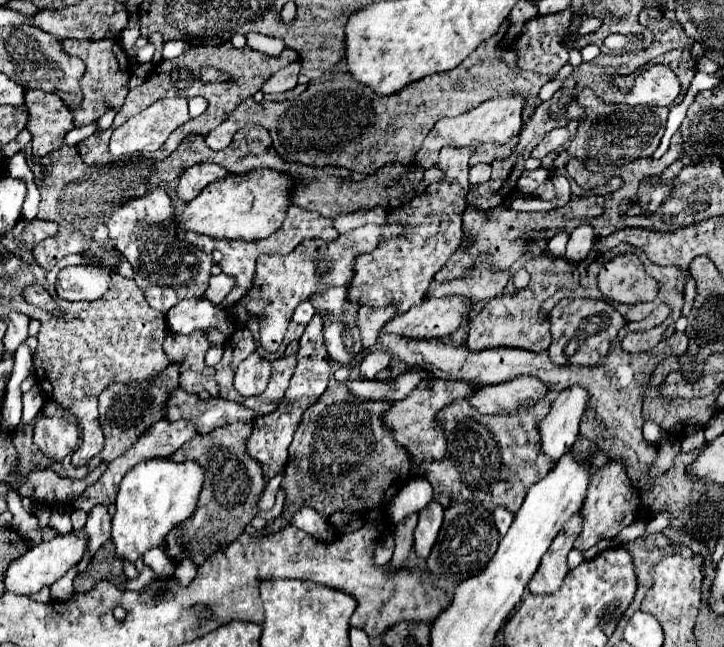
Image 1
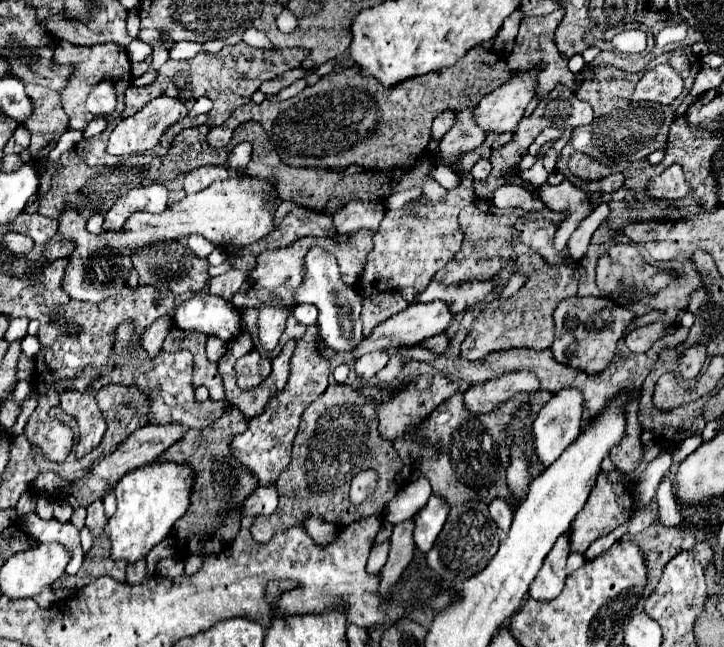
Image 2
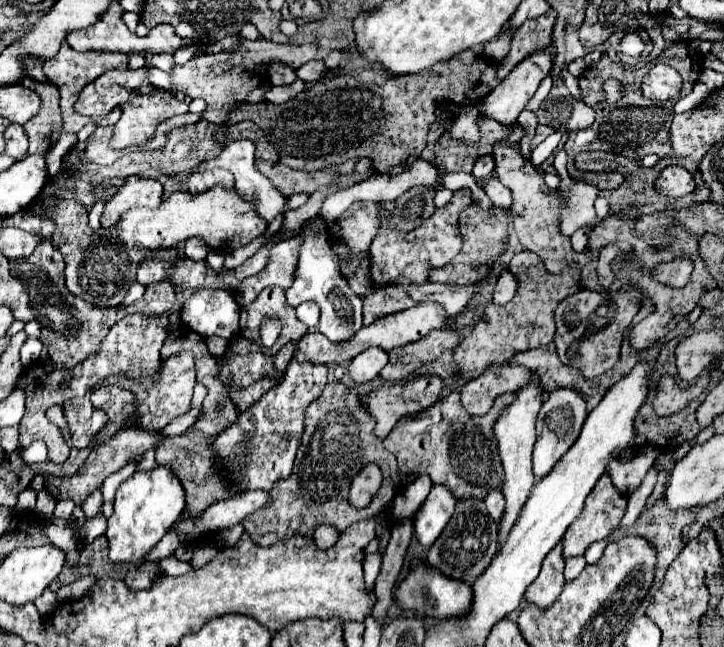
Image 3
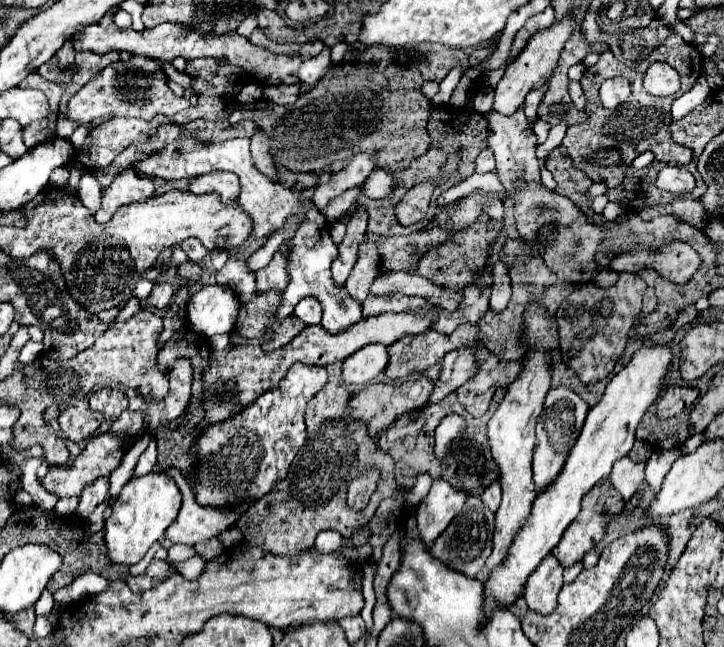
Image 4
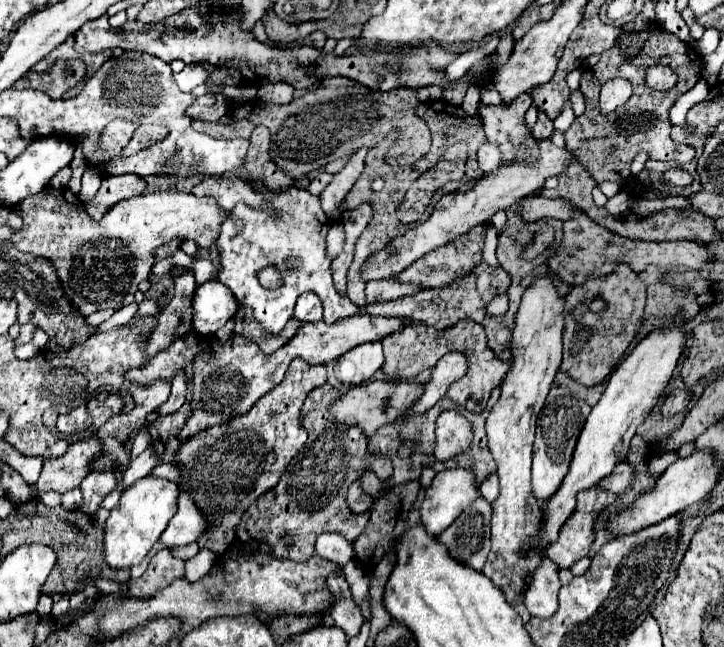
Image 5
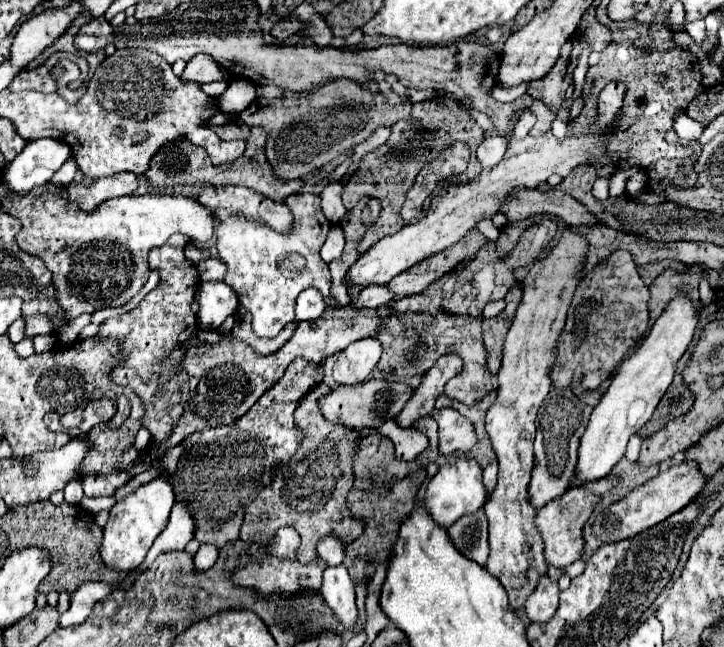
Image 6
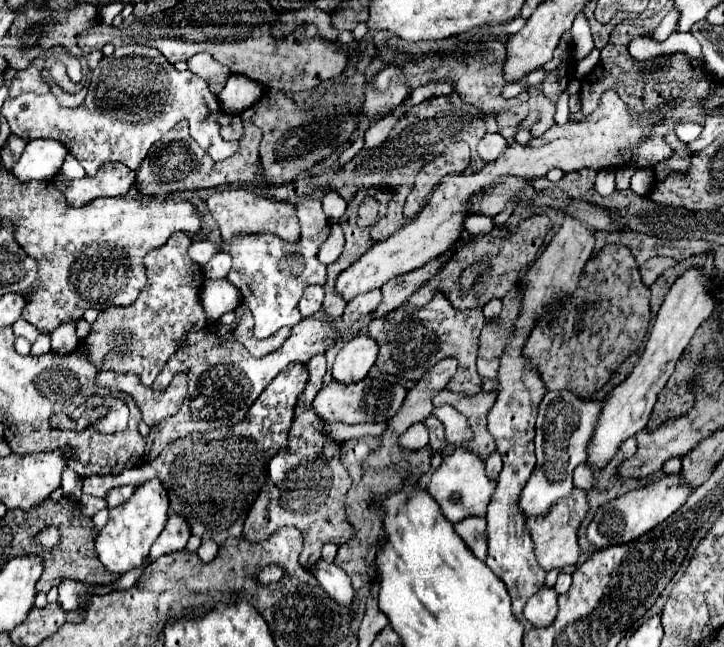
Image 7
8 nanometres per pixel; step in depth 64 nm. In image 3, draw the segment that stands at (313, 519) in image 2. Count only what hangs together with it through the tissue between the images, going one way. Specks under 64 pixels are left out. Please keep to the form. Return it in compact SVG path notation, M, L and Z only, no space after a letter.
M326 524L324 526L316 526L314 534L312 534L312 538L314 538L314 542L316 542L316 546L320 550L326 550L332 544L336 544L338 536L340 536L340 532L336 528L332 528L332 526L326 526Z

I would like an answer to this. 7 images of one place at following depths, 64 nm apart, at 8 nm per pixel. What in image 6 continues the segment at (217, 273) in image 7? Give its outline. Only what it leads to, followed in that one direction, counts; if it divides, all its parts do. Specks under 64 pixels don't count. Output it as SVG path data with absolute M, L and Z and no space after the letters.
M208 258L208 260L200 260L194 264L194 268L198 268L198 276L202 282L206 280L222 280L226 274L226 266L220 260Z

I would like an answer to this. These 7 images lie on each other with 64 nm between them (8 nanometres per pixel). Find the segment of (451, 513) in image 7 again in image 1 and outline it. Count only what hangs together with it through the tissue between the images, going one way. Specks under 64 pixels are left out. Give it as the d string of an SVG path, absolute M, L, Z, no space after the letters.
M432 500L420 512L420 520L414 532L414 552L418 558L428 558L428 552L432 550L432 544L436 542L442 520L444 520L444 508L436 500Z

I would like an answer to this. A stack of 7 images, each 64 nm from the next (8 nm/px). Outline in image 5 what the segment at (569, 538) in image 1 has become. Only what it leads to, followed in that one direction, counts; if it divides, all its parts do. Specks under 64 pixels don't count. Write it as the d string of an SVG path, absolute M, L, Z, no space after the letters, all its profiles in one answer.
M544 556L540 568L536 568L536 576L532 578L532 584L528 586L528 592L524 596L524 604L530 612L530 616L536 618L550 618L558 610L558 566Z

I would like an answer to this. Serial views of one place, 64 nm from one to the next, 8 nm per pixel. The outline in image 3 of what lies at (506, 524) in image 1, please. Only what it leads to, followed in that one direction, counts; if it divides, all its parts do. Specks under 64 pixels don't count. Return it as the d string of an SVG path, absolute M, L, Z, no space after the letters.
M500 490L490 492L488 498L486 498L486 506L488 506L488 514L492 516L492 520L496 524L500 524L502 516L504 516L504 496L502 496L502 492Z

